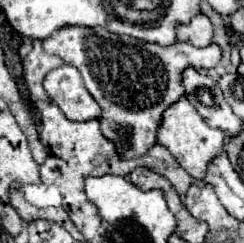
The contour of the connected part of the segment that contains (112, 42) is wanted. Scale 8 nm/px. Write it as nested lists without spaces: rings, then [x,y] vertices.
[[[100,26],[58,28],[42,40],[42,48],[80,70],[88,92],[102,108],[102,134],[116,144],[122,158],[144,156],[156,144],[156,130],[160,126],[162,112],[182,96],[184,68],[208,70],[222,58],[222,50],[216,44],[196,48],[188,42],[176,42],[164,48],[132,36],[114,34]]]

